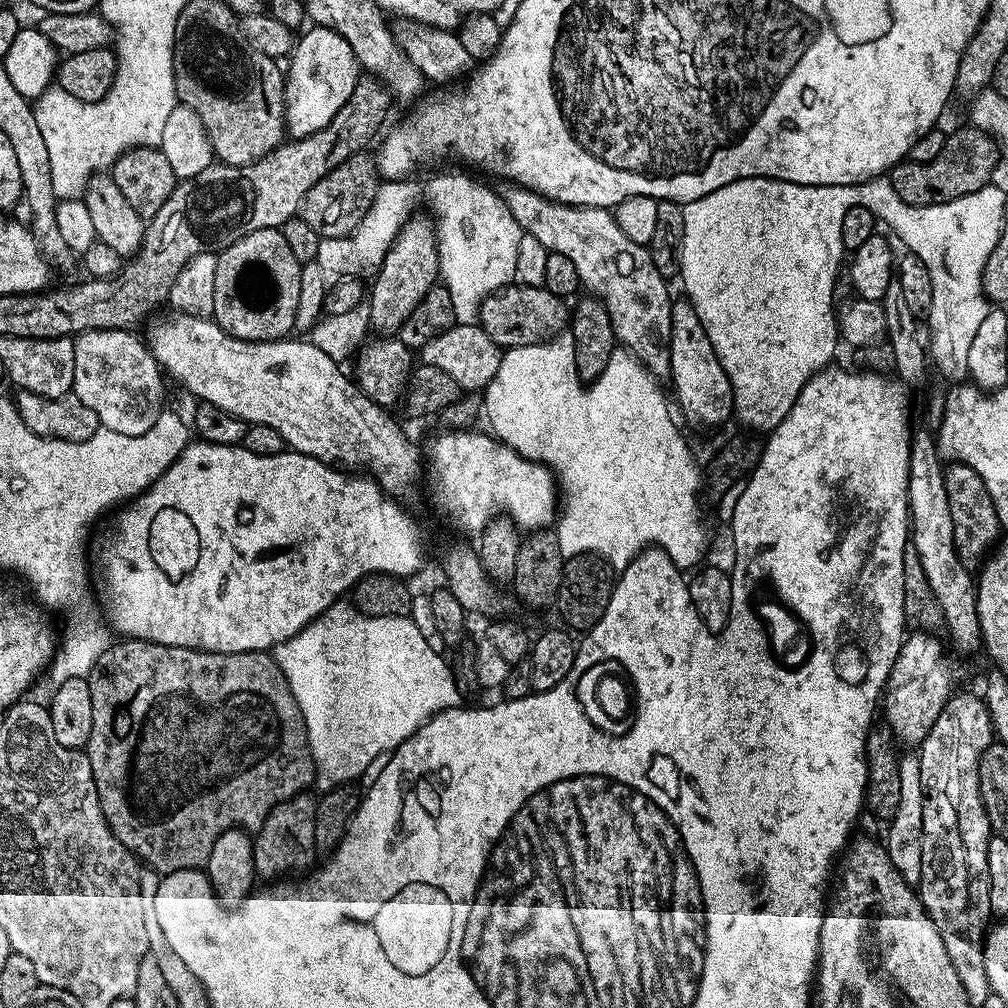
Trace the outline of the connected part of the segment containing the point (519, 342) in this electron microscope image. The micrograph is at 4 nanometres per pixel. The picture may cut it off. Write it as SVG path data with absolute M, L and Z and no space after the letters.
M509 286L491 293L480 306L478 323L486 334L501 349L527 349L529 346L539 345L540 340L548 340L560 331L567 329L570 324L570 308L561 297L550 294L544 287L527 288Z

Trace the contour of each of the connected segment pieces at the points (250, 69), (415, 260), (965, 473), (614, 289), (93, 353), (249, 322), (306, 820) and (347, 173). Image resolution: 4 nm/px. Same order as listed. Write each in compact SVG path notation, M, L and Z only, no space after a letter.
M188 20L188 24L184 24L184 32L176 32L174 50L176 99L198 114L204 127L204 135L212 143L215 159L221 164L233 164L244 168L273 152L285 139L286 76L273 59L268 64L268 72L272 72L272 76L264 76L264 68L256 68L256 56L259 53L259 50L253 48L244 38L224 38L224 32L220 32L220 28L212 28L208 20Z
M413 215L400 235L390 246L386 258L380 263L375 273L376 281L370 284L370 316L369 322L380 334L399 333L402 322L410 318L414 306L426 298L426 294L440 280L440 255L436 245L436 226L427 215Z
M953 463L944 473L946 495L949 498L950 514L953 515L954 546L961 562L976 570L988 559L1001 539L1002 525L994 510L994 502L978 474L970 466Z
M507 185L502 192L504 205L514 214L518 226L524 233L538 238L546 248L558 254L566 254L570 262L578 269L581 285L605 306L610 314L612 329L616 332L617 341L629 348L631 355L639 360L653 376L667 377L670 373L670 354L668 340L672 336L672 301L673 293L668 293L669 281L654 266L647 247L631 241L622 232L613 213L607 208L578 208L574 204L557 204L539 196L531 188L520 185Z
M99 328L89 332L81 332L72 340L74 346L74 382L72 392L77 400L81 400L94 414L98 414L100 427L118 431L120 434L146 434L154 422L158 422L160 413L165 411L164 380L165 373L160 363L152 357L147 343L140 340L131 331L122 328Z
M281 229L254 230L225 248L216 261L214 310L210 316L222 331L239 340L266 342L283 340L295 329L301 262L294 258Z
M307 791L299 792L296 796L291 796L286 802L278 802L266 814L266 822L262 822L259 832L255 833L252 841L254 850L254 866L257 877L261 881L284 878L287 872L300 872L303 868L311 869L312 856L316 852L314 840L314 824L317 797Z
M371 155L351 156L345 164L339 164L334 170L330 170L330 174L326 174L326 178L314 182L314 186L306 190L306 198L302 198L298 214L322 238L347 236L370 210L381 183L375 159Z

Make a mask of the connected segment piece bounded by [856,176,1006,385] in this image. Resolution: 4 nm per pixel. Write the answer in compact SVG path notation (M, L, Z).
M872 177L857 184L859 188L876 188L872 196L860 196L856 206L863 206L874 214L876 220L886 224L904 244L904 248L919 258L930 273L933 287L933 301L931 312L926 317L926 324L930 328L928 338L928 356L941 376L948 380L949 385L961 384L969 377L969 354L971 343L974 342L975 332L982 326L986 314L991 312L992 306L988 297L983 293L983 276L985 264L993 253L1000 237L1001 226L1006 222L1006 194L998 184L990 183L974 194L963 195L962 198L952 199L948 203L940 204L910 204L893 189L889 177Z

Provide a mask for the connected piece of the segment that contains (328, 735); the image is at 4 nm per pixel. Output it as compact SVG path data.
M337 602L331 608L326 609L317 620L311 620L301 632L294 634L286 642L276 645L274 655L276 665L280 667L282 674L290 682L290 690L302 710L302 718L308 731L308 749L312 752L313 762L316 763L314 784L317 789L320 787L320 790L329 790L355 781L355 776L362 775L376 759L379 761L385 754L395 752L397 746L406 742L406 738L413 736L435 712L455 708L461 703L460 688L456 685L456 680L452 677L447 662L443 660L445 657L436 652L434 646L430 646L430 642L426 642L426 638L422 638L422 630L418 630L418 626L414 626L414 622L408 616L365 616L351 603Z

